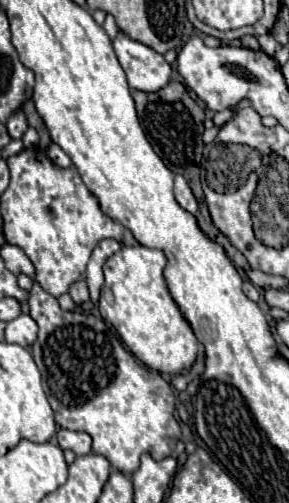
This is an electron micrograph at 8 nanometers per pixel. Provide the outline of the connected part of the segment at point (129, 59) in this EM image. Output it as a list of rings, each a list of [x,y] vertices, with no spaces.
[[[120,32],[114,40],[114,52],[126,72],[130,88],[142,92],[158,92],[170,82],[170,64],[162,54],[154,52],[142,42],[136,42]]]

